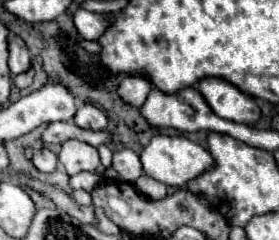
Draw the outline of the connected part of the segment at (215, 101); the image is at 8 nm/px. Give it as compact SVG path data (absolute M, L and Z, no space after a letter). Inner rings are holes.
M204 77L196 87L218 117L236 123L254 123L260 119L260 107L256 101L236 85L220 77Z

